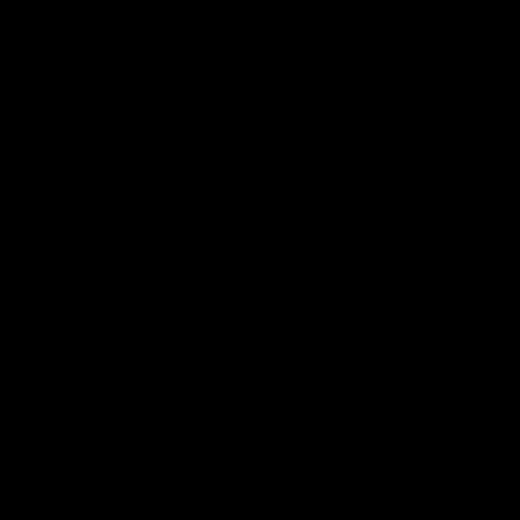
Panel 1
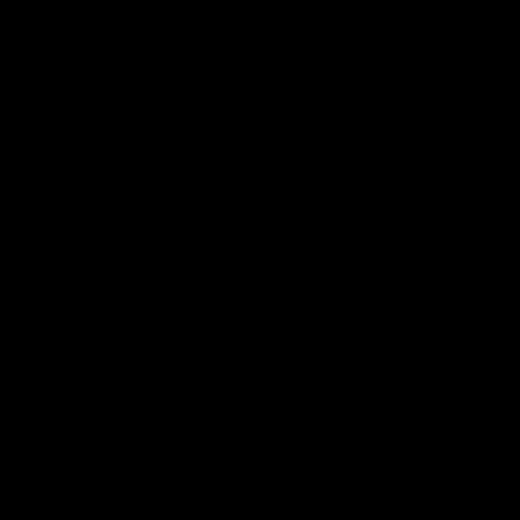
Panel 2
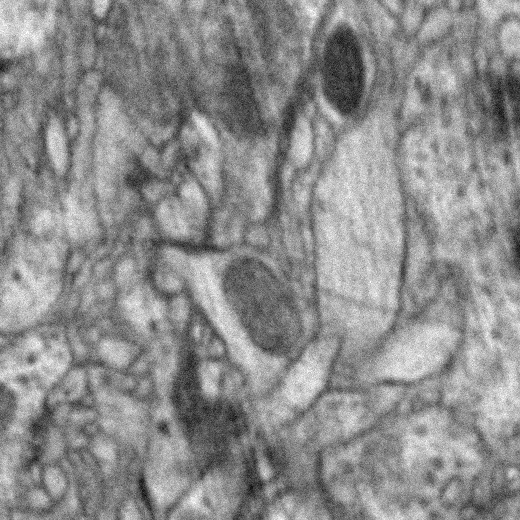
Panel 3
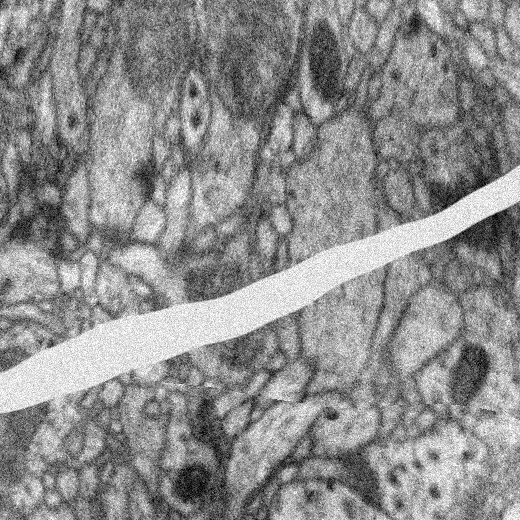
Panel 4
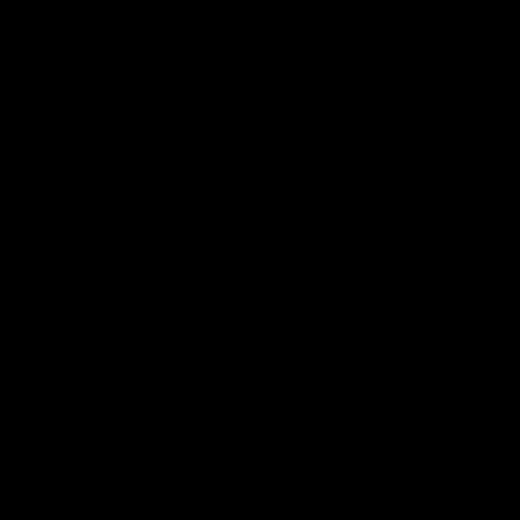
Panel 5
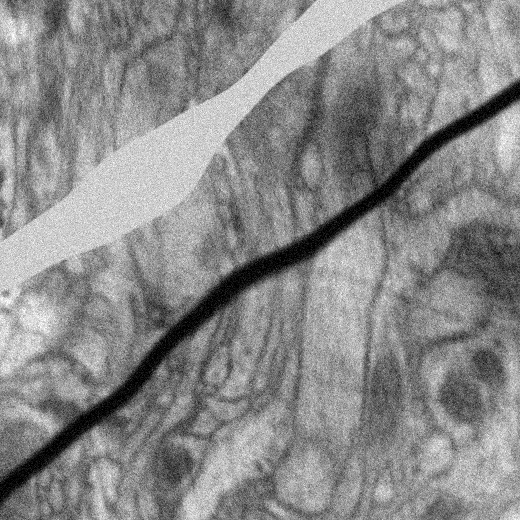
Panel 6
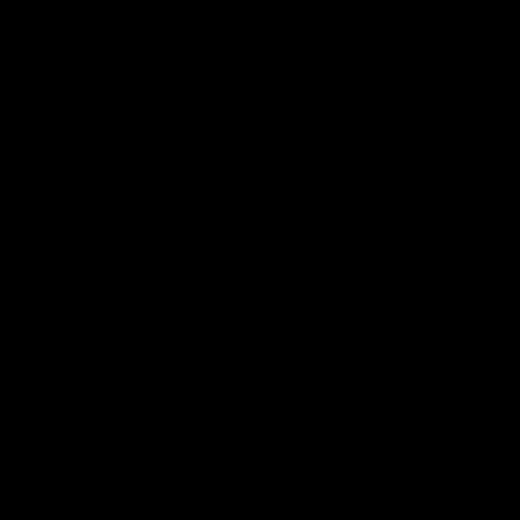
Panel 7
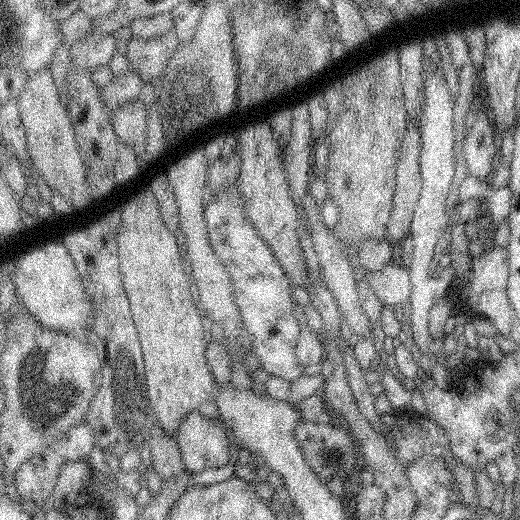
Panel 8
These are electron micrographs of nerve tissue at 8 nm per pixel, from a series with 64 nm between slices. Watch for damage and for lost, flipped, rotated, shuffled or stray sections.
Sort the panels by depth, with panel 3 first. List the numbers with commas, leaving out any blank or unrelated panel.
3, 4, 6, 8

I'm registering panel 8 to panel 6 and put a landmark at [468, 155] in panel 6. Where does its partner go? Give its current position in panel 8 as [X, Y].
[54, 187]

